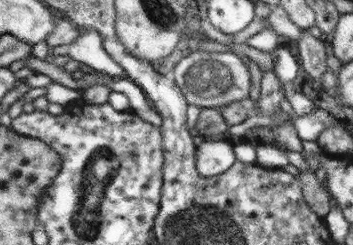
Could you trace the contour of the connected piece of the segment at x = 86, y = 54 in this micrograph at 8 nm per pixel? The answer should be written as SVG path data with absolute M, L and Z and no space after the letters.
M95 29L83 30L83 34L73 43L51 48L55 56L69 56L103 73L106 77L122 78L126 72L107 54L102 40Z

